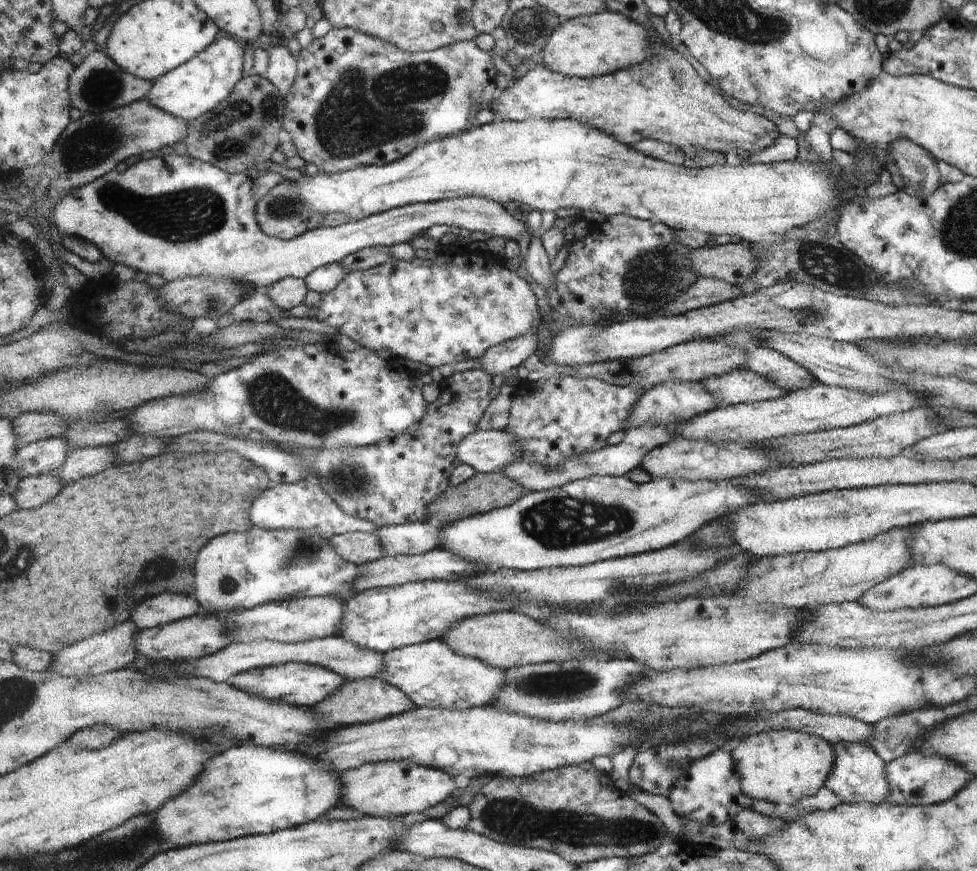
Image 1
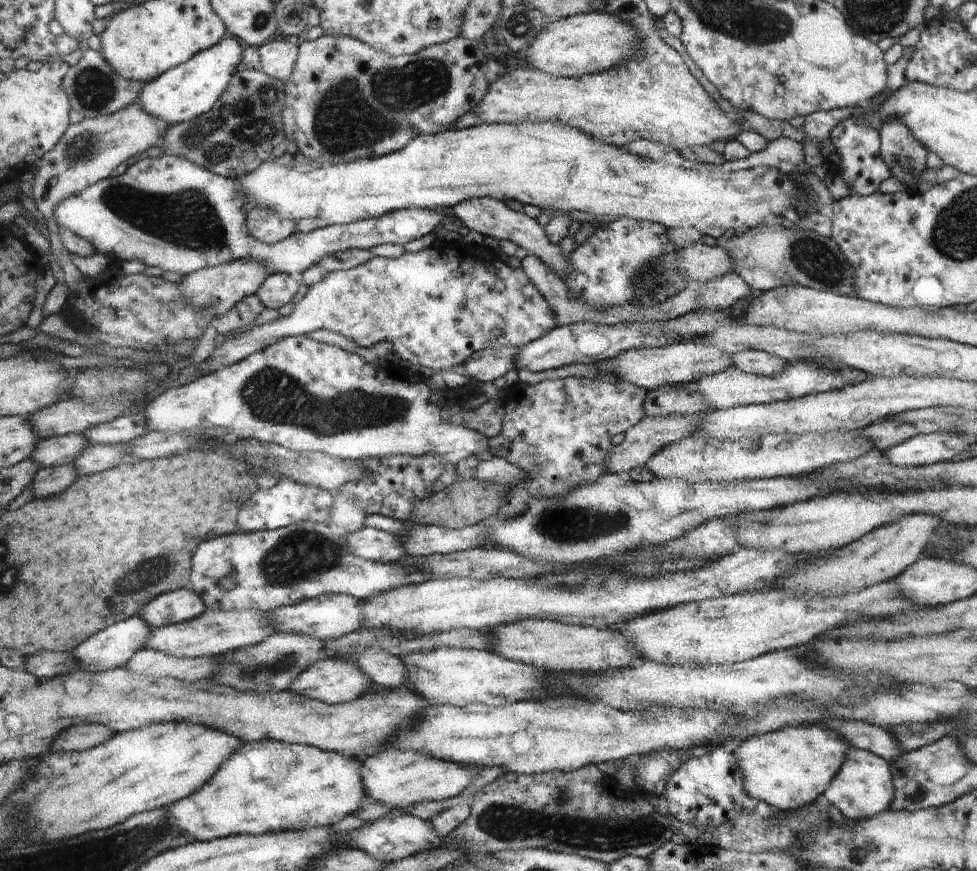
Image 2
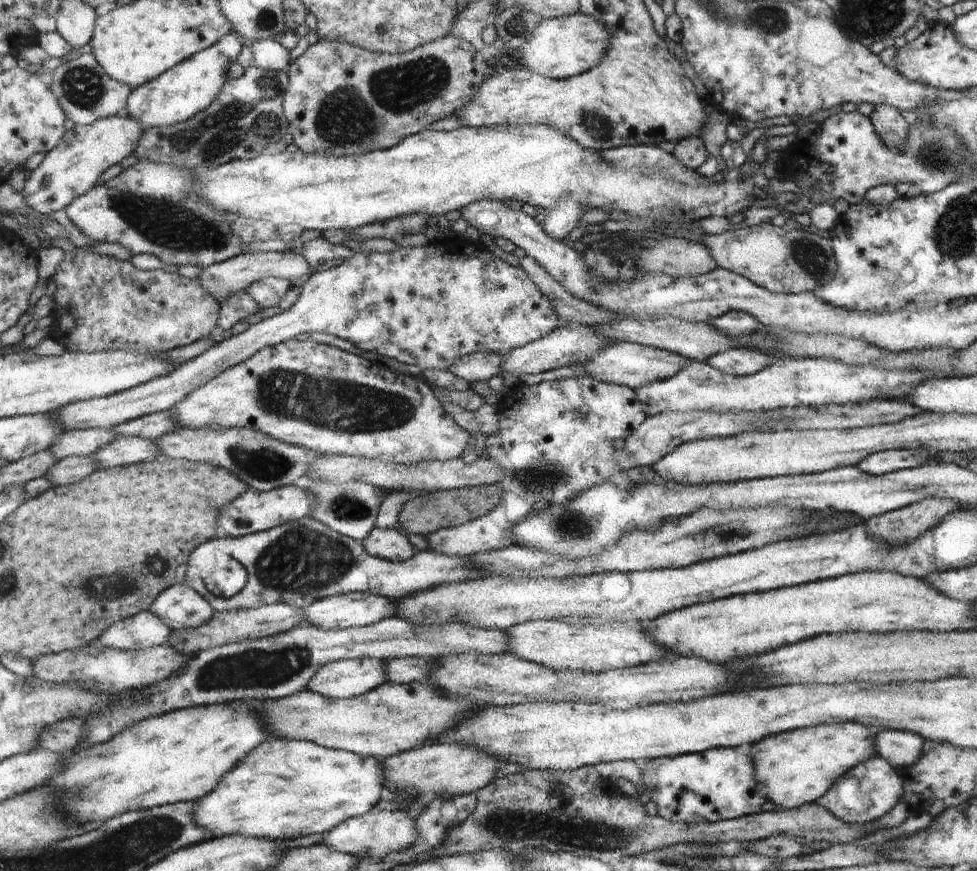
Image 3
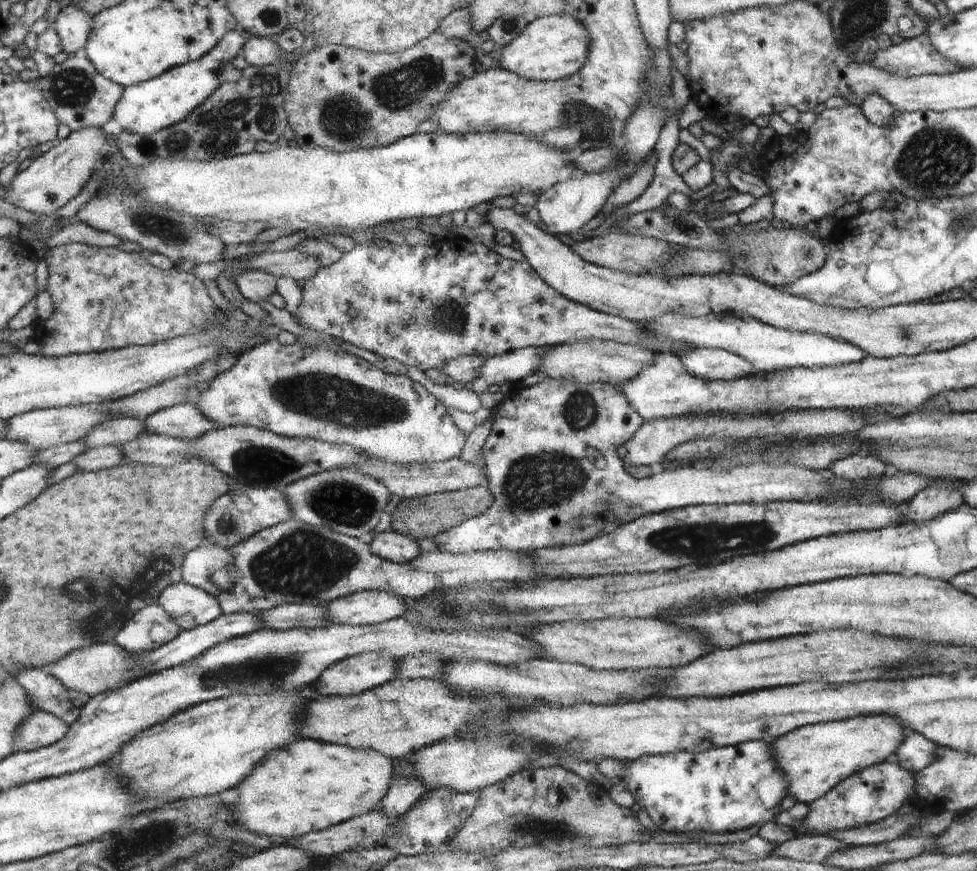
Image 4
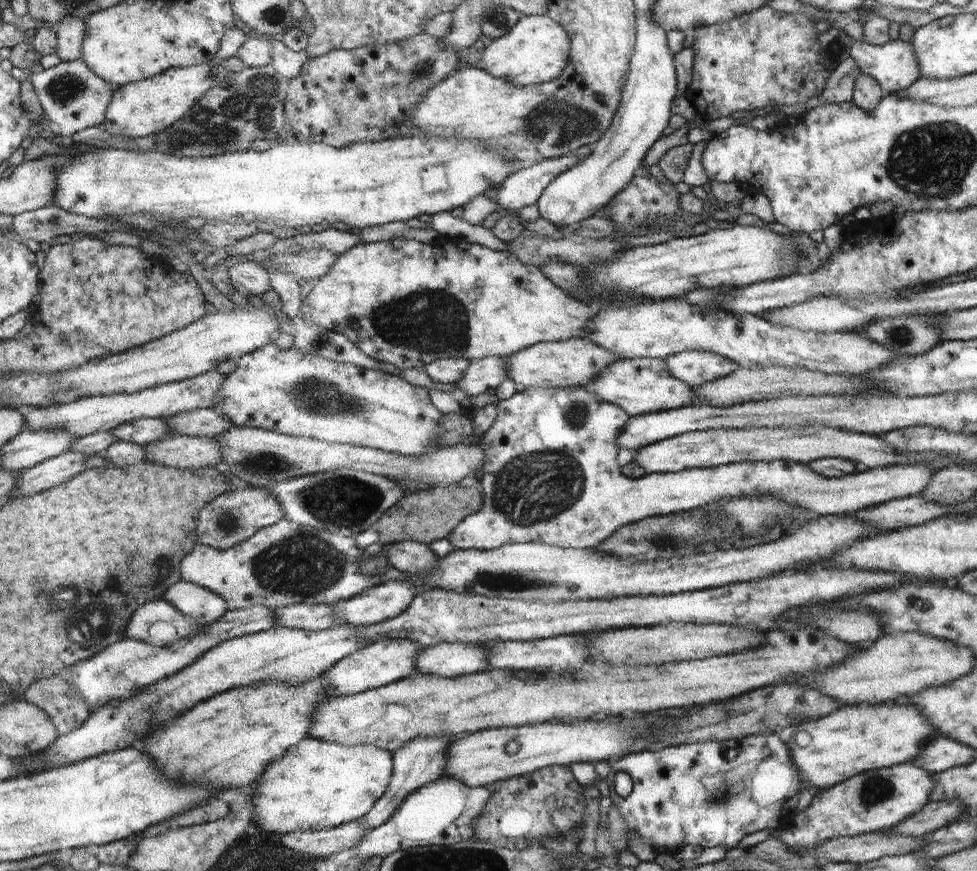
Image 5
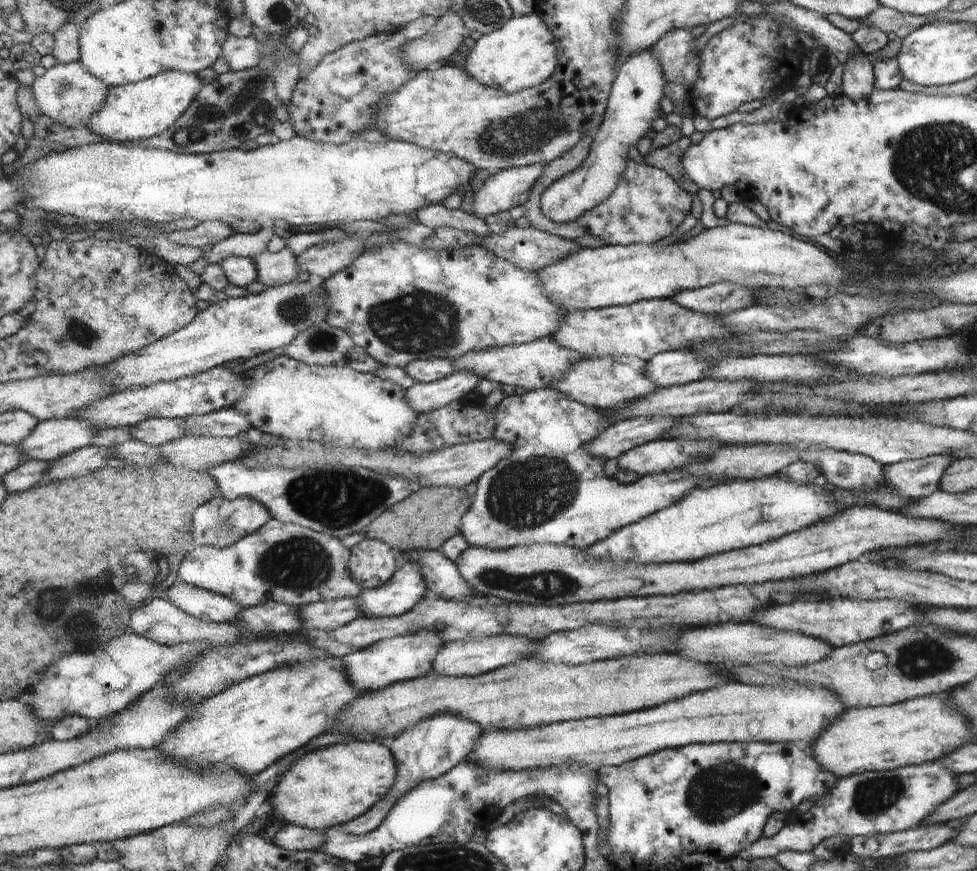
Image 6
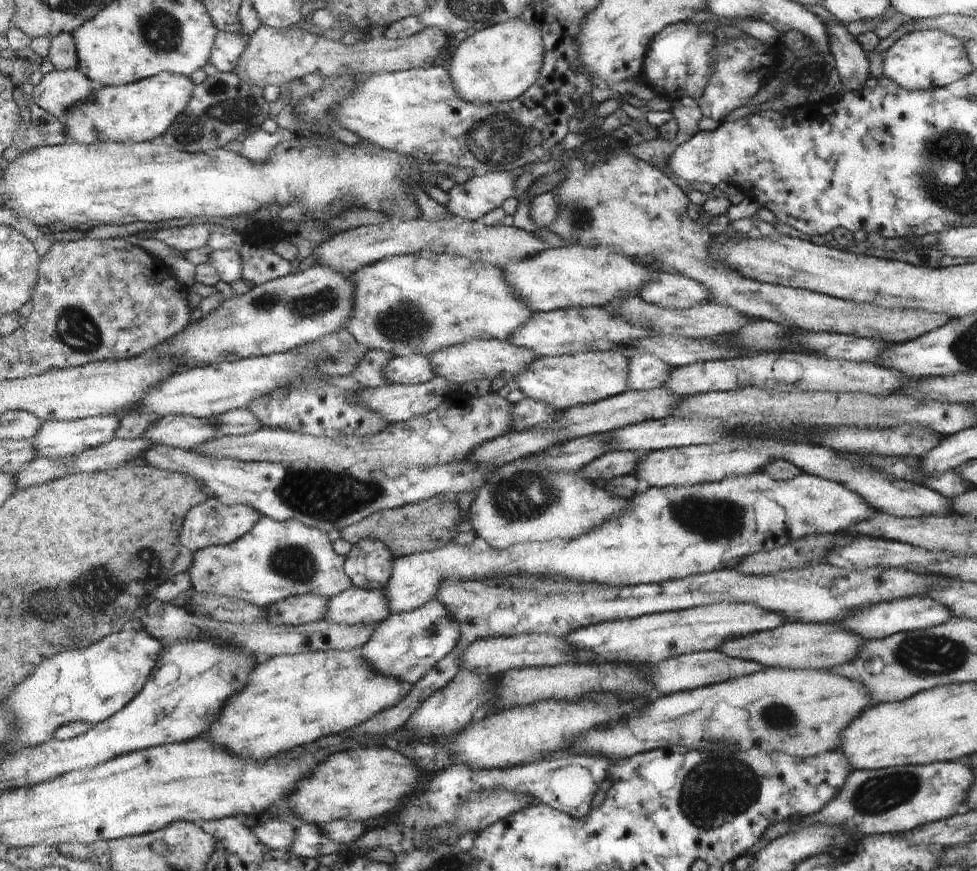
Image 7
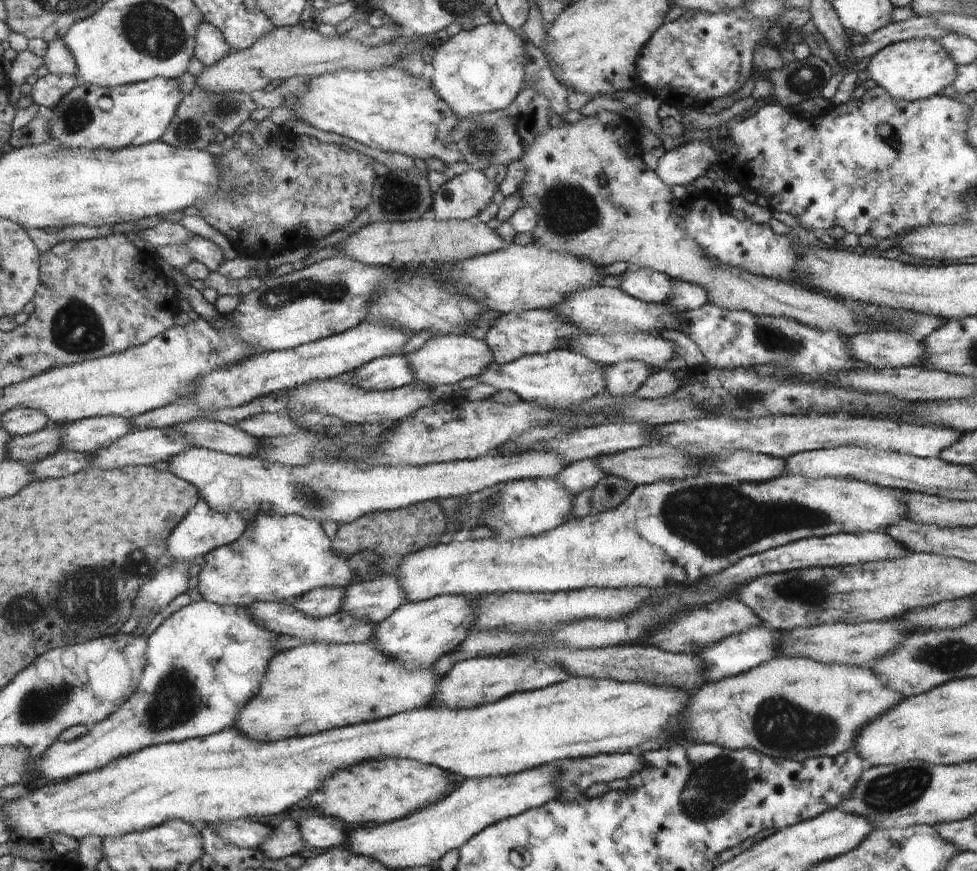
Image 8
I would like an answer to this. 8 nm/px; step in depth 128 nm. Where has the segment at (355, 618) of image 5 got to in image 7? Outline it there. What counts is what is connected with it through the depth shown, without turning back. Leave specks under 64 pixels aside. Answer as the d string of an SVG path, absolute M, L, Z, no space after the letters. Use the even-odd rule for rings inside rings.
M755 472L754 474L748 474L748 476L730 476L730 478L724 478L724 480L720 480L720 482L658 488L649 486L646 492L636 493L632 497L632 502L630 502L630 506L628 506L628 512L624 512L620 518L608 520L604 526L595 528L594 531L588 532L588 534L584 534L584 536L578 536L576 540L570 540L570 542L566 542L566 544L559 542L520 543L513 544L510 548L500 550L492 548L492 546L483 538L476 537L472 546L466 546L466 548L464 548L464 546L456 546L456 544L450 542L446 546L442 546L442 548L437 548L436 550L404 555L403 557L393 559L392 576L386 586L388 608L391 609L392 613L403 613L412 612L415 611L416 608L423 607L424 604L430 602L432 598L435 598L439 594L439 588L442 586L444 580L448 579L448 576L458 576L458 578L482 581L483 578L490 578L490 576L558 575L566 576L566 578L570 578L570 580L580 580L580 582L586 582L586 584L606 584L608 587L664 583L671 581L672 579L683 579L688 575L701 575L720 569L735 568L736 564L742 562L743 559L747 559L748 556L758 554L758 552L771 551L774 550L774 548L780 548L784 544L792 543L795 540L800 540L808 536L836 534L836 532L849 531L855 524L862 523L864 519L870 519L873 511L876 510L871 508L868 501L864 500L864 497L860 496L859 493L852 492L852 489L846 488L846 486L838 484L836 481L824 480L819 476L804 472L800 474L800 476L796 476L796 478L790 478L790 480L785 481L776 480L775 477L768 476L766 472Z

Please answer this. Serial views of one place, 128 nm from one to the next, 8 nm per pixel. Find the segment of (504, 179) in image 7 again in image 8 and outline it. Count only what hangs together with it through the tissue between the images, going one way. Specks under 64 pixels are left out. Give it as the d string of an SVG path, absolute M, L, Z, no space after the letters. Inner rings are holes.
M467 168L442 184L431 199L436 220L468 220L493 200L498 184L484 172Z

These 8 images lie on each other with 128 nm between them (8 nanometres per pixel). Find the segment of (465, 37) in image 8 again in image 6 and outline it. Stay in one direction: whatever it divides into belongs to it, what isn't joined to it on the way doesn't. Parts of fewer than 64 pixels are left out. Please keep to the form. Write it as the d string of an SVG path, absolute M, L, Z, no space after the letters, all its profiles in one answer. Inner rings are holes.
M535 13L511 17L500 29L478 38L472 49L466 49L466 67L463 69L473 80L487 88L516 93L539 87L548 80L558 66L558 44L542 18Z

